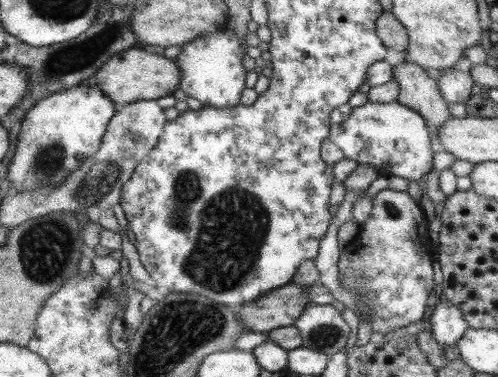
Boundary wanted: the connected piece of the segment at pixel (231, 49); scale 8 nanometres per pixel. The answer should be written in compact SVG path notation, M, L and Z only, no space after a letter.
M227 28L223 31L216 30L215 34L194 39L191 43L183 44L181 48L182 51L174 61L182 73L178 87L187 97L199 100L203 106L215 108L233 107L241 103L245 80L245 70L241 66L243 48L234 32Z

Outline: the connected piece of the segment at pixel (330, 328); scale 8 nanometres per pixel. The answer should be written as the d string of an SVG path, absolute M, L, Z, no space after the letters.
M307 304L293 324L301 335L301 347L330 355L344 348L349 327L331 305Z

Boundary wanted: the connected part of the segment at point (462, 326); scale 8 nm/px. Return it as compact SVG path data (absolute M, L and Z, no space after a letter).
M442 296L437 299L428 320L431 326L431 336L442 349L457 345L459 338L468 328L466 319L462 317L462 311Z

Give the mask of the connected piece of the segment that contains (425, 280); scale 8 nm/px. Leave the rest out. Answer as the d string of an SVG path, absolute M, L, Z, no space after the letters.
M381 189L371 197L369 220L360 224L357 236L348 244L346 252L341 252L338 266L340 286L347 291L359 290L361 300L365 300L371 310L372 332L385 334L395 329L417 323L423 318L425 300L433 288L433 248L428 237L428 221L417 201L411 199L405 190Z

